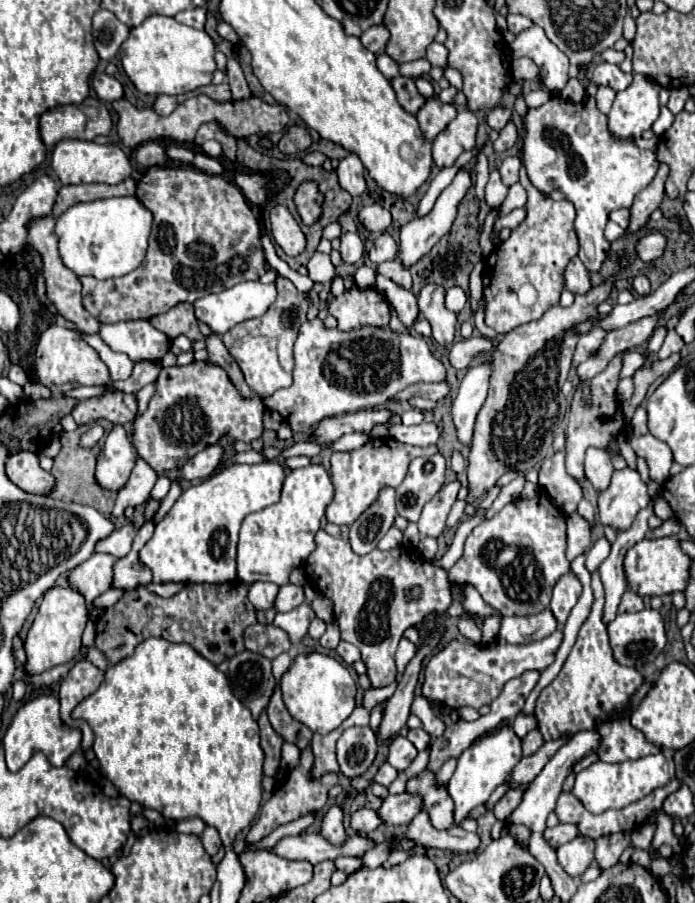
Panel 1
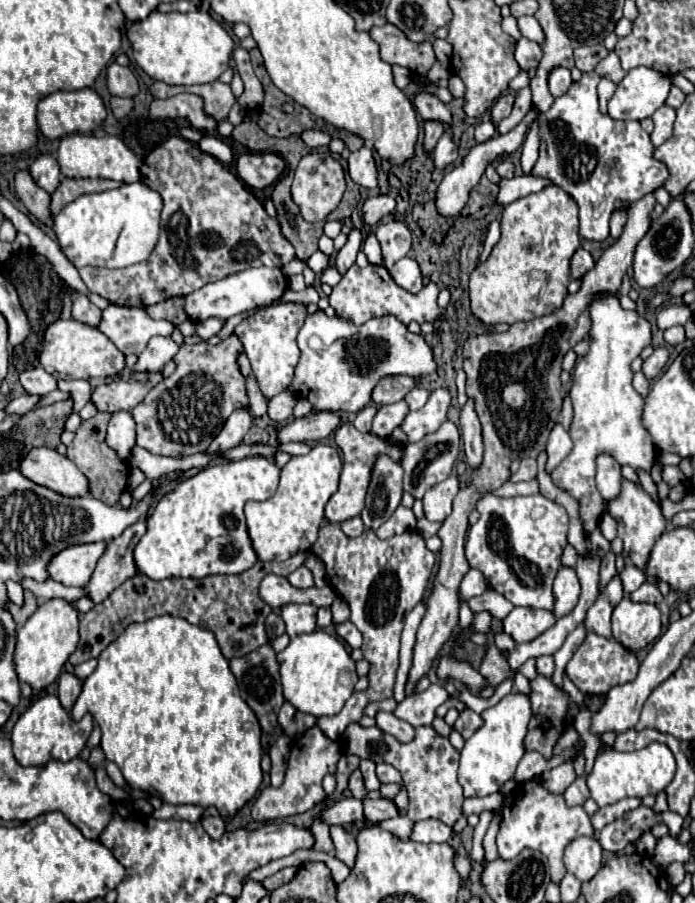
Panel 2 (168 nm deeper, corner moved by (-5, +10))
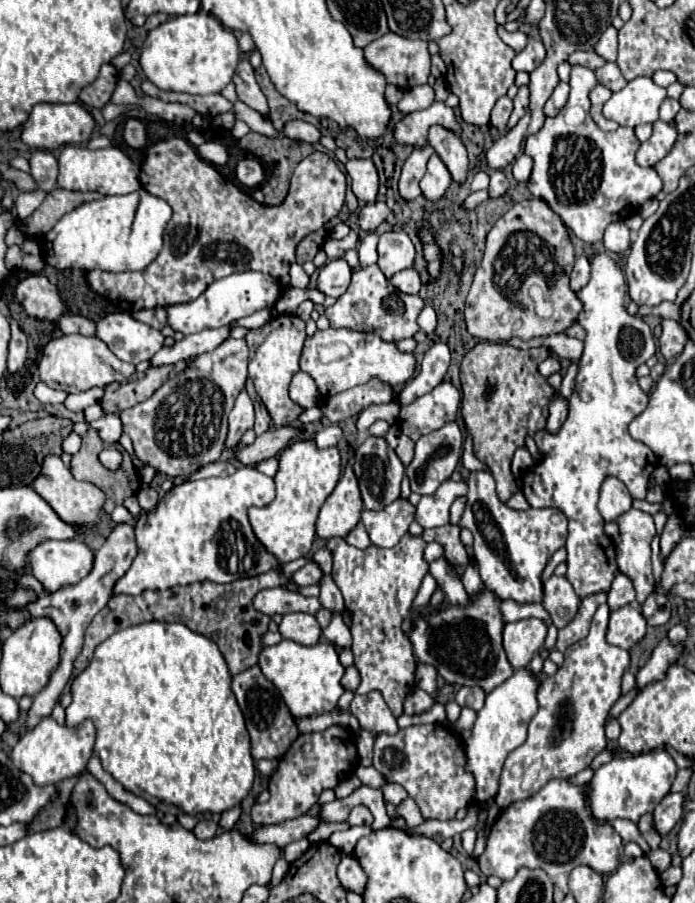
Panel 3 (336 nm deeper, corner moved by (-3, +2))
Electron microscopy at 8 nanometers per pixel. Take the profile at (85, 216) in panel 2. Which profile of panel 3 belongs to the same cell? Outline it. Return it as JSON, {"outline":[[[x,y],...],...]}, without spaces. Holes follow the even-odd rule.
{"outline":[[[145,189],[131,195],[115,195],[83,203],[63,215],[43,237],[43,259],[55,269],[101,269],[111,273],[143,271],[163,247],[163,231],[171,213],[171,207],[163,199]]]}

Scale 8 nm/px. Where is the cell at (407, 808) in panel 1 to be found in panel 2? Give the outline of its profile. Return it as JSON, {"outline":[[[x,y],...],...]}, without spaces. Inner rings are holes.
{"outline":[[[381,797],[381,799],[363,799],[363,813],[365,813],[365,819],[377,823],[377,821],[383,821],[383,819],[391,819],[397,815],[397,807],[393,801]]]}

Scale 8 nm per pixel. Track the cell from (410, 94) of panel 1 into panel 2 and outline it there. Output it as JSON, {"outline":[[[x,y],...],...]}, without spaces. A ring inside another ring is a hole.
{"outline":[[[423,91],[415,97],[415,105],[423,121],[441,121],[443,125],[447,125],[447,129],[451,129],[451,111],[435,95]]]}

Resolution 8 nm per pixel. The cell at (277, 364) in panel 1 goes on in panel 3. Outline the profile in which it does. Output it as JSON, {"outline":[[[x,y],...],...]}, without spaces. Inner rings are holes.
{"outline":[[[277,315],[267,321],[265,327],[251,329],[245,337],[249,347],[249,377],[253,379],[257,395],[261,397],[277,427],[291,425],[303,411],[301,407],[297,407],[297,403],[289,399],[287,389],[293,375],[299,371],[299,357],[305,337],[305,321],[297,315]]]}

